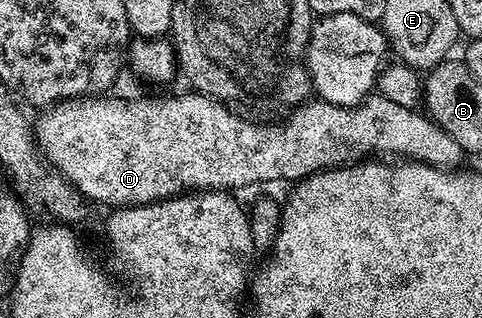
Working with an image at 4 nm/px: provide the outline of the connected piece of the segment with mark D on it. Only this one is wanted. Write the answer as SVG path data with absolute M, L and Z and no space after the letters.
M187 93L188 95L168 95L165 99L104 99L108 97L81 97L78 99L63 99L61 103L53 103L51 107L39 112L40 120L35 120L34 134L36 146L40 149L40 154L72 184L78 188L81 195L93 204L105 203L108 209L118 207L137 207L143 203L157 203L160 199L170 199L173 195L183 195L193 191L226 191L235 192L235 187L252 187L255 183L272 183L275 179L292 179L299 181L317 171L331 169L333 167L343 167L355 164L357 161L364 161L372 157L399 157L404 161L415 161L425 163L431 167L442 167L445 169L456 169L461 166L460 158L465 158L466 153L450 137L450 133L443 131L433 119L429 119L427 114L421 113L415 107L397 105L384 95L373 93L362 103L354 107L343 107L334 103L327 103L325 99L316 97L307 103L301 103L299 107L292 108L285 123L280 121L256 121L251 123L248 119L243 119L229 104L221 103L218 99L211 99L208 95L199 93Z

